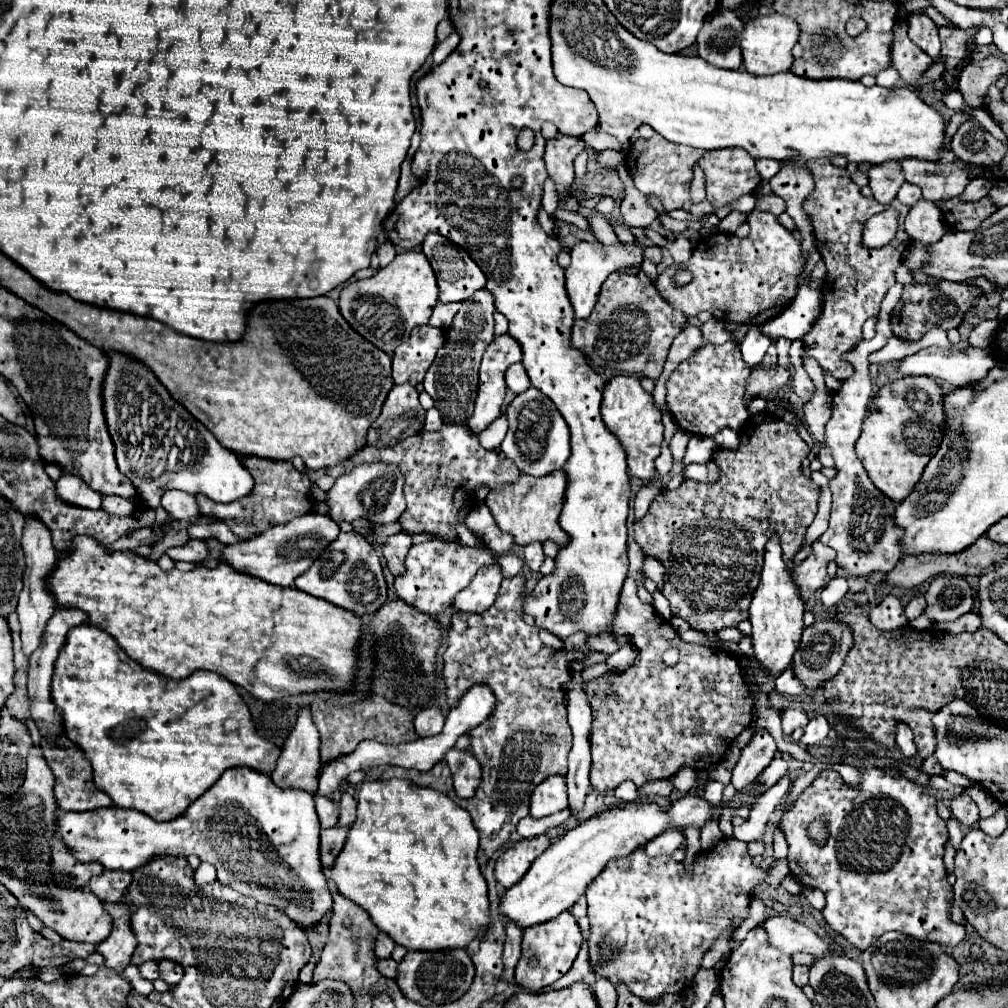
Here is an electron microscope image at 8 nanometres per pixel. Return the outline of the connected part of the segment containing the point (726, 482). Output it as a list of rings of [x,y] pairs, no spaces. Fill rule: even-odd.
[[[768,412],[754,414],[740,428],[740,448],[738,450],[726,450],[726,448],[718,448],[716,450],[716,458],[713,458],[713,461],[720,466],[720,480],[716,484],[700,484],[700,482],[694,482],[694,480],[684,480],[676,490],[662,490],[652,500],[646,516],[634,522],[634,540],[642,546],[644,554],[654,556],[654,558],[658,558],[664,564],[666,576],[664,576],[662,594],[670,600],[674,616],[684,618],[692,628],[702,630],[702,632],[720,632],[720,630],[724,630],[728,626],[738,626],[742,620],[748,620],[748,606],[750,606],[752,594],[754,594],[754,590],[758,586],[758,580],[760,580],[760,570],[762,570],[762,560],[764,560],[762,558],[764,556],[764,544],[770,540],[770,536],[776,530],[776,534],[780,534],[780,540],[782,540],[784,556],[786,558],[794,558],[794,554],[800,550],[800,544],[802,544],[806,528],[810,526],[810,522],[816,516],[816,510],[818,510],[818,486],[800,472],[800,462],[810,454],[810,450],[812,448],[798,436],[798,432],[796,432],[796,428],[792,424],[784,422],[782,418],[772,416]]]

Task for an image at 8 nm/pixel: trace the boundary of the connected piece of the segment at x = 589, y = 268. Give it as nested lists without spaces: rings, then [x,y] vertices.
[[[578,242],[570,250],[572,262],[566,268],[566,292],[574,308],[574,318],[588,318],[596,300],[600,286],[608,278],[610,272],[616,272],[618,268],[638,266],[642,262],[642,244],[628,244],[628,246],[592,246],[588,242]]]

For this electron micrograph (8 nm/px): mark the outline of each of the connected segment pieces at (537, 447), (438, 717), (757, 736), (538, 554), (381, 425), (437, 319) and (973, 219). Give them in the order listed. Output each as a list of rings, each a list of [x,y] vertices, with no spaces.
[[[528,388],[508,406],[508,434],[500,444],[500,452],[510,458],[522,474],[546,476],[560,470],[570,456],[570,428],[556,406],[538,390]]]
[[[438,700],[430,702],[424,710],[420,710],[416,714],[414,728],[416,728],[418,736],[436,736],[436,734],[442,732],[442,728],[444,728],[444,716],[440,712]]]
[[[756,730],[750,742],[742,748],[742,756],[738,764],[732,770],[732,784],[736,790],[744,790],[748,782],[754,780],[774,758],[776,754],[776,742],[770,732],[766,730]]]
[[[540,542],[528,544],[528,546],[524,548],[524,564],[526,564],[534,574],[540,572],[540,566],[542,566],[544,558],[546,558],[546,554],[544,554]]]
[[[412,384],[394,386],[382,406],[380,416],[368,428],[366,444],[388,448],[400,440],[418,434],[424,426],[426,410],[418,402],[418,390]]]
[[[438,302],[432,316],[430,316],[430,326],[436,326],[436,328],[448,328],[452,323],[452,318],[456,316],[458,310],[460,310],[461,302],[455,303],[442,303]]]
[[[950,198],[940,204],[944,220],[952,230],[976,230],[984,218],[988,218],[996,208],[990,198],[978,202],[962,202],[960,198]]]

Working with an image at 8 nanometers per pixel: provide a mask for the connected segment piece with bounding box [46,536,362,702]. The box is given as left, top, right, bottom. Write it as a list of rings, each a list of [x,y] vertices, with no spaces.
[[[76,536],[72,540],[72,546],[66,550],[66,556],[60,556],[56,562],[54,572],[46,578],[46,586],[50,590],[50,594],[56,598],[58,606],[62,608],[78,608],[82,612],[88,614],[88,622],[104,632],[108,632],[120,648],[124,648],[124,652],[136,660],[140,666],[158,672],[162,676],[180,680],[186,678],[188,674],[192,674],[194,670],[210,670],[216,672],[220,676],[224,676],[226,680],[230,680],[234,686],[244,688],[246,692],[250,692],[254,698],[270,702],[276,698],[284,698],[290,694],[298,694],[298,692],[316,692],[316,690],[346,690],[352,684],[354,678],[354,666],[356,666],[356,642],[358,642],[358,634],[362,628],[362,622],[358,616],[354,616],[352,612],[330,604],[322,598],[310,596],[298,588],[282,588],[282,586],[274,586],[270,582],[264,582],[256,576],[244,574],[244,572],[236,572],[232,566],[228,566],[226,562],[220,562],[216,568],[208,568],[208,566],[196,566],[190,572],[182,572],[178,568],[172,568],[170,572],[164,572],[156,562],[134,554],[132,550],[124,550],[124,552],[112,552],[108,550],[106,544],[96,542],[96,538],[92,536]]]

